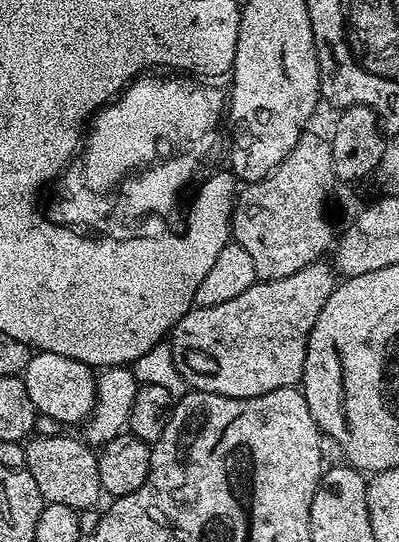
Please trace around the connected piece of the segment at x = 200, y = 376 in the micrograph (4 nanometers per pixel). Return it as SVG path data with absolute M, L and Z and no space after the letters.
M314 262L281 280L256 280L225 304L188 310L169 335L173 364L188 387L230 398L256 398L277 388L298 387L311 329L337 285L332 267L325 263Z

